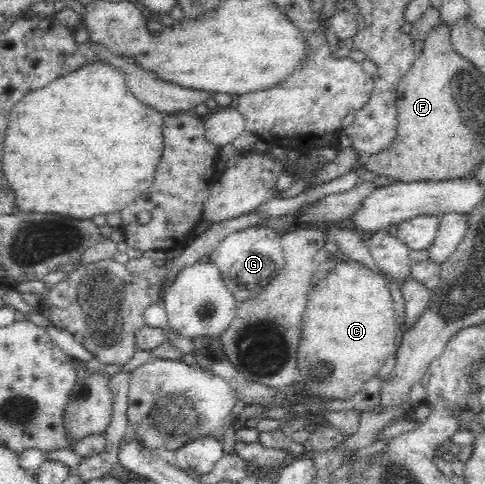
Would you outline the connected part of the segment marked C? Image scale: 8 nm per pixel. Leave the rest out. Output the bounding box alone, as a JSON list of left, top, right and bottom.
[298,258,396,401]

